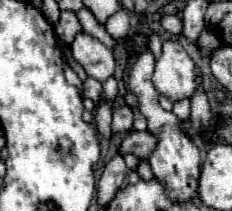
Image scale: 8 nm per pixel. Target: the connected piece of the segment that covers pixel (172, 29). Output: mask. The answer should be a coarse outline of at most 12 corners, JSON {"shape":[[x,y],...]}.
{"shape":[[163,16],[161,24],[169,34],[183,32],[183,20]]}

